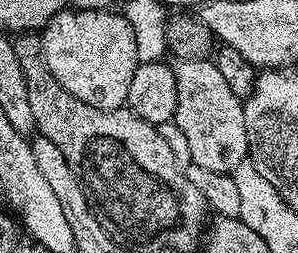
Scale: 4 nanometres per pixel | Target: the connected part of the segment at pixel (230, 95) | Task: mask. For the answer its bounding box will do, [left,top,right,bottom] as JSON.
[173,59,250,175]

